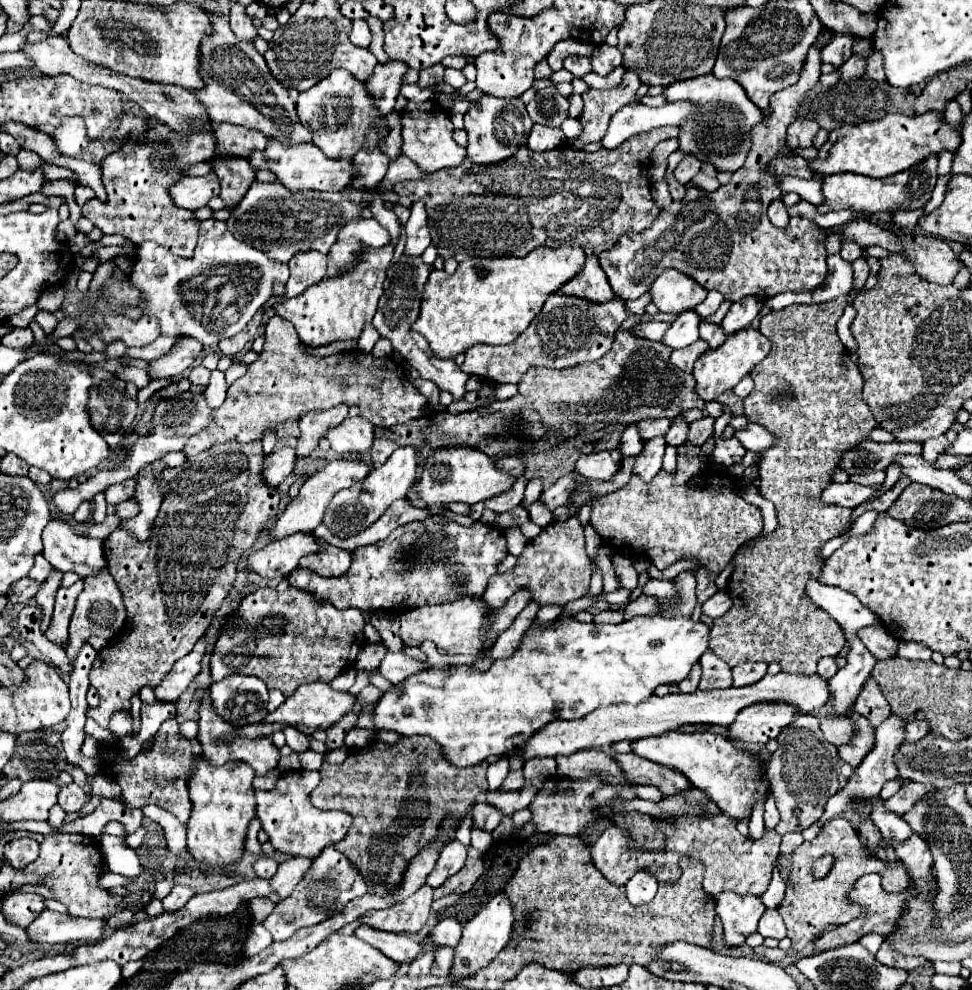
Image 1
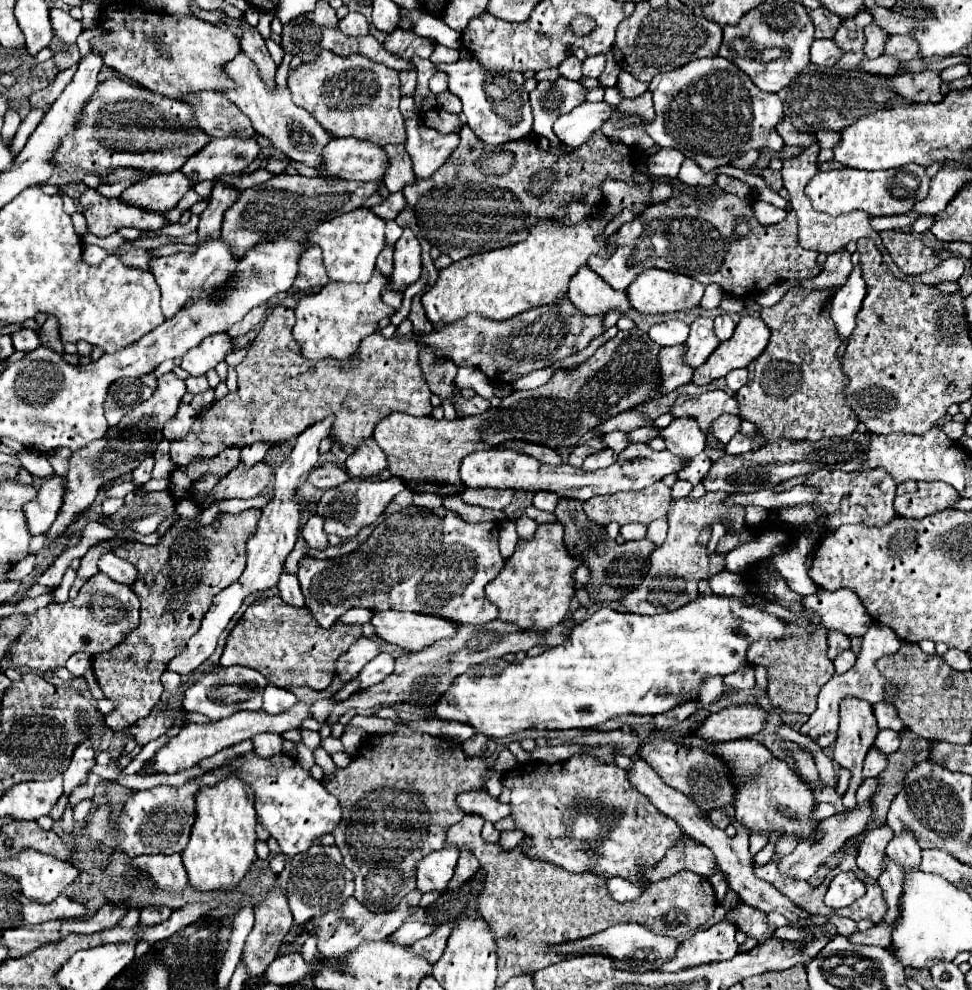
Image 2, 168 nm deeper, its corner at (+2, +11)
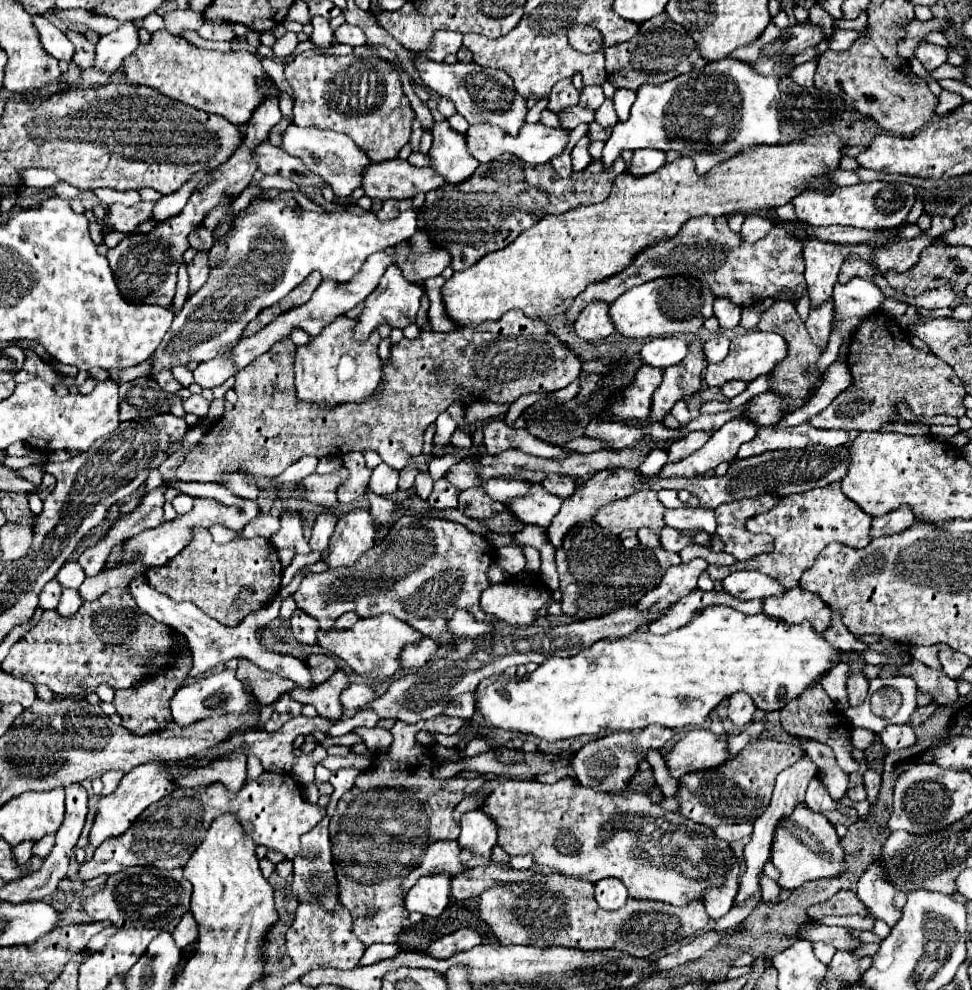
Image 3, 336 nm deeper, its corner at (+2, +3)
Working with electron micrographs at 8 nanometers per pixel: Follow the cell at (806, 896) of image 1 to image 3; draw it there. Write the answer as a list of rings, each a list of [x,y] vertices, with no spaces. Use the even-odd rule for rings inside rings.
[[[838,891],[826,903],[808,907],[808,917],[812,921],[824,919],[828,915],[844,915],[844,917],[860,915],[860,917],[870,917],[870,911],[860,903],[860,899],[858,899],[858,895],[854,891]]]

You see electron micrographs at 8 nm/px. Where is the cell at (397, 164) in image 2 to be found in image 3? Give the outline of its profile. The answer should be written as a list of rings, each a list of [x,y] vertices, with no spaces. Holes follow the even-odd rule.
[[[388,199],[388,201],[384,201],[382,209],[378,211],[378,217],[382,221],[394,219],[400,211],[406,211],[406,209],[412,209],[412,199],[392,199],[392,201]]]

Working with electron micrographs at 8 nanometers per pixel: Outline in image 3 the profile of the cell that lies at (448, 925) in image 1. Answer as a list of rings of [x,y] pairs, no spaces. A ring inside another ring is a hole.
[[[374,943],[366,949],[366,955],[362,959],[362,965],[374,965],[374,963],[380,963],[384,959],[392,959],[400,953],[400,945],[396,943]]]

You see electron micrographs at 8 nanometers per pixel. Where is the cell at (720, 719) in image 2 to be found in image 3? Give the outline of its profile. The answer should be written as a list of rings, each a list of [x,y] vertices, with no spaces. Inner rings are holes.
[[[698,727],[686,733],[682,741],[674,745],[674,749],[666,757],[666,765],[676,779],[686,771],[700,771],[718,767],[728,759],[728,741],[730,733],[716,735],[710,729]]]

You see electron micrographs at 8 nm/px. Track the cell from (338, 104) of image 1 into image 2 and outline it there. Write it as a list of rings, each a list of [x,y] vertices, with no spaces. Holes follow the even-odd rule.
[[[320,51],[318,59],[310,63],[302,63],[298,69],[288,73],[288,89],[292,93],[292,101],[298,107],[304,107],[326,131],[332,131],[336,137],[356,137],[362,141],[384,145],[400,145],[406,139],[404,119],[400,115],[400,79],[398,71],[388,69],[382,63],[374,63],[364,55],[340,57],[332,51]]]

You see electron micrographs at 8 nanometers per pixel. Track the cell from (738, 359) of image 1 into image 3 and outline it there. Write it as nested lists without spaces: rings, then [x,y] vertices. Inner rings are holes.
[[[748,331],[744,335],[738,335],[732,345],[730,345],[730,353],[724,361],[720,363],[712,363],[706,367],[704,373],[704,381],[708,387],[722,387],[726,381],[732,379],[742,379],[742,381],[754,381],[760,375],[770,373],[778,361],[782,361],[786,357],[786,341],[776,335],[776,333],[762,333],[762,331]]]

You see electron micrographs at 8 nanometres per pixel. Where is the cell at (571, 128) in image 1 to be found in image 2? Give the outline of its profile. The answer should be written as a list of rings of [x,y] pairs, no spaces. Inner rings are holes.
[[[582,103],[574,111],[560,115],[554,121],[554,133],[556,137],[568,145],[568,147],[580,147],[588,143],[592,133],[604,125],[614,113],[614,107],[608,103]]]

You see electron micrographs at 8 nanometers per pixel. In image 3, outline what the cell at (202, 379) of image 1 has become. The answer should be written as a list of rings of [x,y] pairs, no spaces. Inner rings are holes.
[[[190,395],[186,401],[184,401],[184,409],[186,413],[194,413],[198,417],[204,417],[208,413],[208,405],[210,401],[204,397],[204,395]]]

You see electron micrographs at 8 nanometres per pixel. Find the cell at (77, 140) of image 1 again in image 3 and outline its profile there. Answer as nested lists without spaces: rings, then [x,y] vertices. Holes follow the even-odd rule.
[[[122,23],[120,29],[100,37],[96,43],[96,59],[94,59],[94,69],[102,73],[112,73],[118,71],[124,57],[134,53],[138,47],[138,27],[134,23]]]

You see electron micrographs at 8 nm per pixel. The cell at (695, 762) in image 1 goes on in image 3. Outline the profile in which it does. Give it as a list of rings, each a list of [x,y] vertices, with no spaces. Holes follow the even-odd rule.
[[[798,803],[790,817],[776,825],[774,843],[770,847],[770,861],[780,871],[778,885],[784,889],[796,889],[810,879],[828,879],[846,871],[842,857],[844,851],[838,843],[838,835],[832,823],[822,813],[812,811],[806,803]]]

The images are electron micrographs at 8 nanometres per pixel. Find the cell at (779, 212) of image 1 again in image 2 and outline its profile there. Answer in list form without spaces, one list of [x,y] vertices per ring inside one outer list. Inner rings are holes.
[[[756,201],[754,203],[754,215],[756,215],[758,223],[762,223],[762,225],[774,225],[774,223],[780,223],[786,217],[786,209],[776,209],[770,203]]]

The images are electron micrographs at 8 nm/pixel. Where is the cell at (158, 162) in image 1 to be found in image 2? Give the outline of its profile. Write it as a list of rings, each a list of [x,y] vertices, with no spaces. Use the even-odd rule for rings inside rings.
[[[82,193],[78,199],[82,215],[88,221],[88,231],[96,237],[112,235],[120,227],[134,227],[140,231],[156,231],[166,225],[160,213],[150,213],[138,207],[128,207],[120,199],[108,199],[100,193]]]

